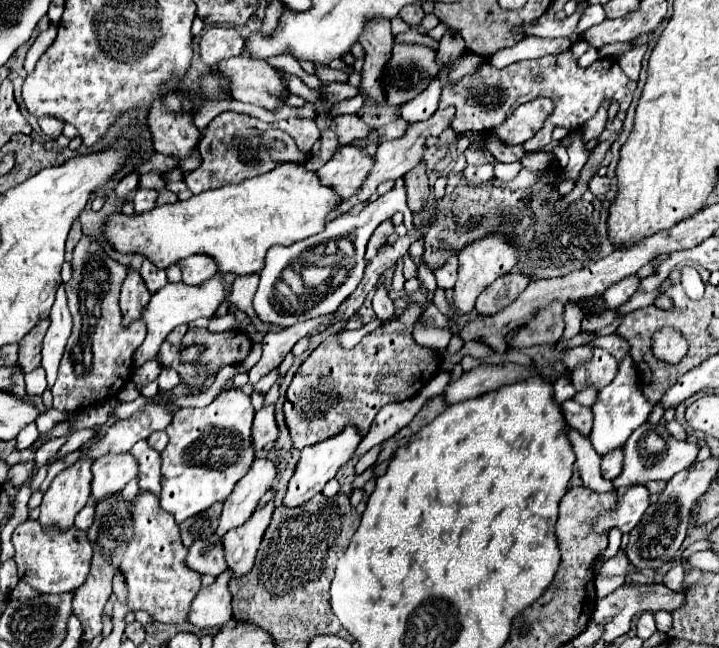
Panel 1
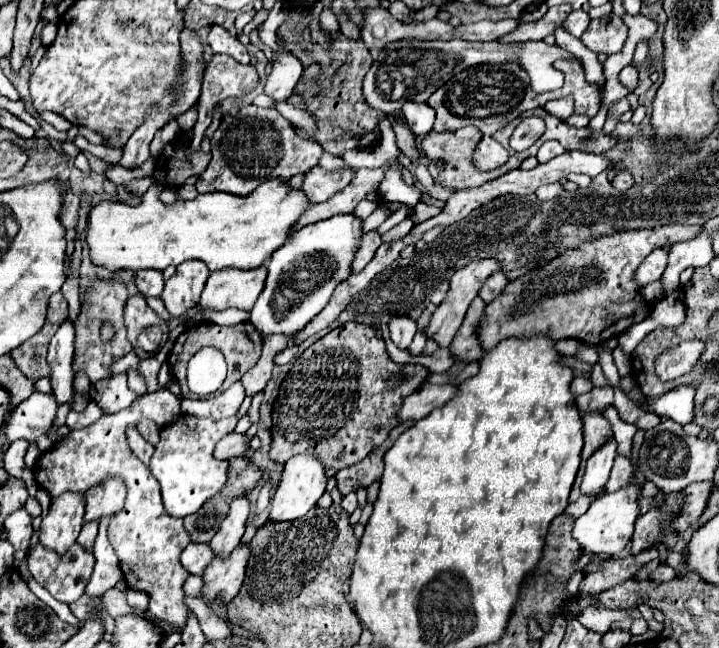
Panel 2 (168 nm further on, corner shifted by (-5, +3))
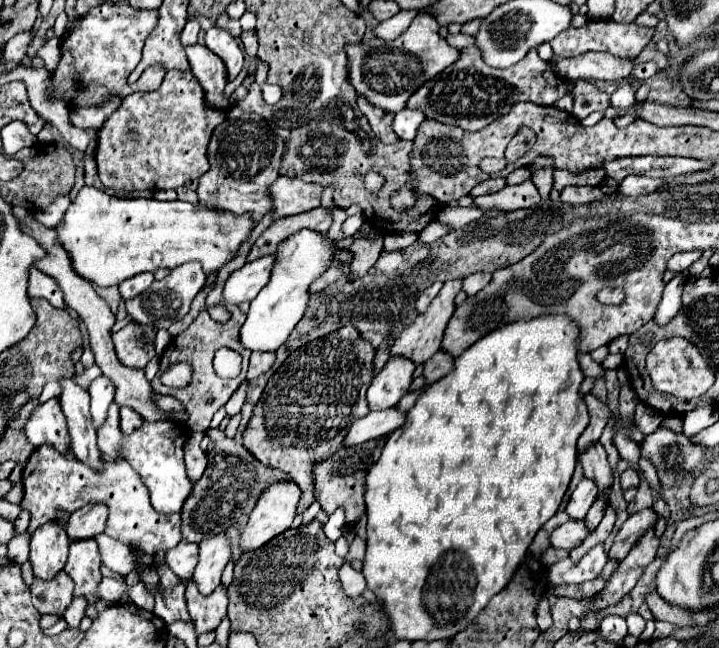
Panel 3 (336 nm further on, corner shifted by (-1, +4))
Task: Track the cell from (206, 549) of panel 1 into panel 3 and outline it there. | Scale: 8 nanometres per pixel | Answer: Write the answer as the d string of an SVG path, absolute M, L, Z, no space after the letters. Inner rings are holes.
M181 541L175 549L171 549L165 557L165 563L169 565L169 569L181 577L183 581L189 581L193 575L193 569L197 565L197 553L199 553L199 545L197 543L187 543Z

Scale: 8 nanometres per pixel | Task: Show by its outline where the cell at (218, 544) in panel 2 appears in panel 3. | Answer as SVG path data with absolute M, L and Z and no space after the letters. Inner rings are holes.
M217 533L217 537L207 537L199 543L199 563L195 567L193 579L203 595L209 595L221 583L221 573L229 559L231 541L227 533Z

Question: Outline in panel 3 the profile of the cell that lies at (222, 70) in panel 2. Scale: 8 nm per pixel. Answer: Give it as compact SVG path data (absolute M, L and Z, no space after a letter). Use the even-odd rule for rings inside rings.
M199 43L185 47L185 51L191 63L191 71L205 91L205 105L225 111L229 107L229 101L223 97L223 89L229 81L225 63L213 51Z

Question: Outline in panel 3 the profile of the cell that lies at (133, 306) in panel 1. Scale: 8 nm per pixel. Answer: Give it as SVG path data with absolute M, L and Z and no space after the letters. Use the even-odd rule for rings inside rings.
M131 321L129 325L125 325L117 333L113 333L115 351L117 351L117 357L123 365L145 367L149 363L149 359L155 357L155 345L153 343L137 343L143 331L145 329L141 325Z

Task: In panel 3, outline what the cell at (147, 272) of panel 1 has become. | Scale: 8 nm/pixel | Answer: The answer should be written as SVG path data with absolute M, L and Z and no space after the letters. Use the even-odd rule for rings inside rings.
M139 273L137 277L131 277L131 279L125 279L121 285L119 285L119 291L121 291L121 297L123 299L133 299L137 295L141 295L145 289L149 289L149 285L153 283L153 273Z

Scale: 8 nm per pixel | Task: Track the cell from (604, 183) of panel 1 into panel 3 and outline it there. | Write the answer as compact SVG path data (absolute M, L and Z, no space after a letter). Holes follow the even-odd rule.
M629 175L625 177L625 181L621 181L619 185L619 193L623 195L645 195L645 193L651 193L655 189L661 187L661 179L651 179L651 177L637 177L637 175Z

